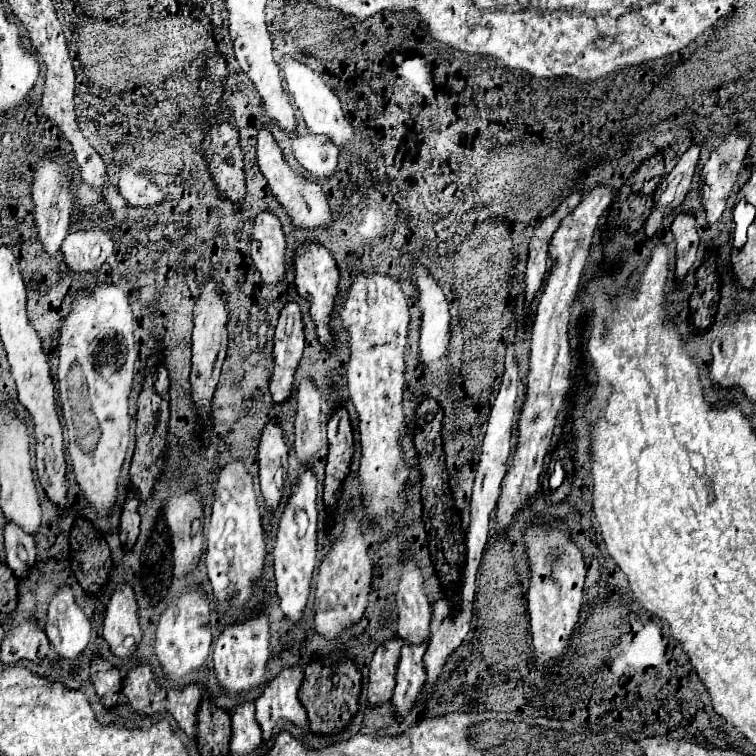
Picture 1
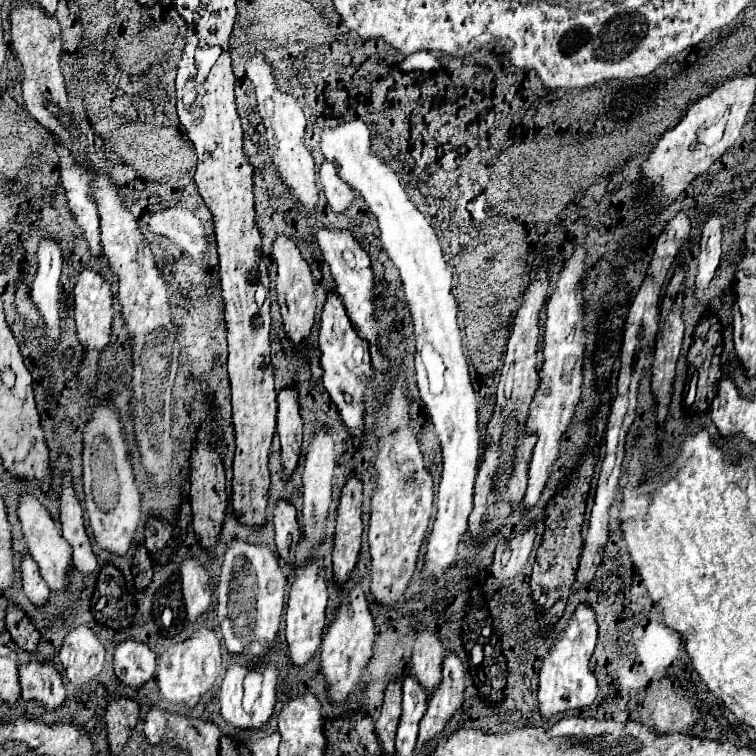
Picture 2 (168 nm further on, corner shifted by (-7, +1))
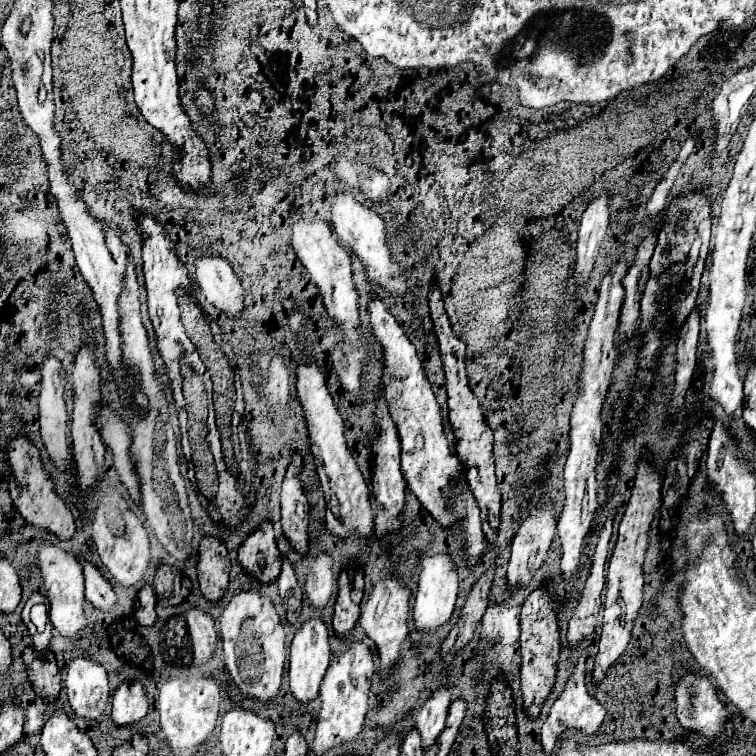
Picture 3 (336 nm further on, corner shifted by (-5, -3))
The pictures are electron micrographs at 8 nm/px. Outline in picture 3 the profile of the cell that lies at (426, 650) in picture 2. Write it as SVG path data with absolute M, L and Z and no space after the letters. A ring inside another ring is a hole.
M439 687L417 709L415 721L417 721L417 729L421 733L423 747L433 745L437 735L445 729L445 711L449 709L449 703L451 703L451 695L449 695L447 687Z

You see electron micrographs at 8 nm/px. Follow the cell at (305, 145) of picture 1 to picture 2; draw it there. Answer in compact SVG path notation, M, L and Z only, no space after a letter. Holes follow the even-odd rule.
M323 163L319 169L319 181L323 185L323 193L327 197L329 207L335 213L343 213L351 207L353 199L355 199L355 191L351 187L347 187L347 183L343 183L335 171L333 163Z

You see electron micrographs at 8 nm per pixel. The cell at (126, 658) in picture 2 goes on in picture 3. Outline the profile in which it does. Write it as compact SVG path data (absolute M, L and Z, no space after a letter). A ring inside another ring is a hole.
M121 683L111 695L111 717L115 725L129 725L149 713L149 701L143 683Z

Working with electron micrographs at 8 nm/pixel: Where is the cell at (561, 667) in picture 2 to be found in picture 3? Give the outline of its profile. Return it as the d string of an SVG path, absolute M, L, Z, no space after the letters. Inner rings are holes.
M583 651L581 657L579 657L579 661L577 661L577 665L575 665L575 669L573 669L573 675L567 679L567 683L565 683L561 695L555 699L555 703L553 703L553 707L549 709L549 715L547 715L545 723L543 723L541 743L543 743L543 749L545 749L547 755L555 749L555 743L557 743L557 739L559 739L559 735L561 735L563 731L567 731L567 729L581 729L581 731L587 733L587 735L595 735L597 729L599 729L599 725L601 725L601 721L603 721L603 717L605 717L605 707L603 707L603 705L595 699L595 695L591 695L589 689L587 689L585 661L587 661L587 655L585 655L585 651Z

